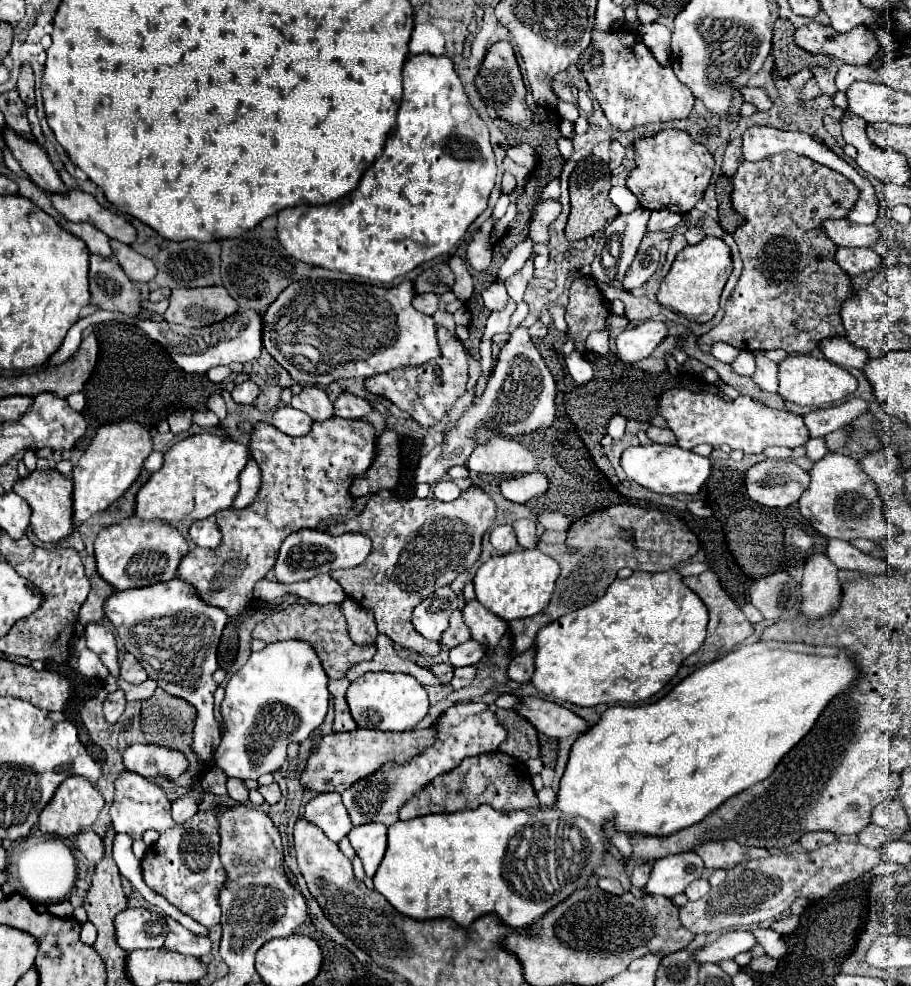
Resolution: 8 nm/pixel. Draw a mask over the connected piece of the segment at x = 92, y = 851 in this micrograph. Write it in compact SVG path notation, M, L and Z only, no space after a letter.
M91 830L79 834L75 846L83 852L83 856L85 856L91 864L97 864L97 862L103 858L103 842L101 842L101 836L95 834L95 832L91 832Z

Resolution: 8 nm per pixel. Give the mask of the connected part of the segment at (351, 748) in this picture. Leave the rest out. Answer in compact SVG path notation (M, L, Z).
M437 726L411 730L409 734L403 732L381 732L381 730L353 730L353 732L331 732L323 736L319 750L315 750L307 762L307 768L299 776L301 784L315 794L337 792L341 794L347 790L355 780L363 780L365 776L375 774L383 764L405 764L411 756L419 754L423 748L435 744Z

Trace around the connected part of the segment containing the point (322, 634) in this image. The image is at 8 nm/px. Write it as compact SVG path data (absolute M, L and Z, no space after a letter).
M293 604L281 612L271 614L267 620L255 626L251 632L251 640L263 640L267 644L283 642L283 640L303 640L311 644L323 664L323 670L329 678L343 678L345 672L363 660L371 660L375 656L375 644L355 644L347 630L347 620L343 616L341 604Z

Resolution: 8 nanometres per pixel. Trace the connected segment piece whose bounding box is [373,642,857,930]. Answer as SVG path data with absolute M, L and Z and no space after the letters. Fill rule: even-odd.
M755 642L749 646L741 646L739 650L723 656L721 660L715 660L711 664L705 664L703 668L695 670L691 676L687 676L683 682L679 682L667 696L657 700L655 704L647 706L613 706L603 712L597 724L593 724L583 736L575 740L569 752L569 762L565 768L565 774L561 778L561 786L557 792L557 800L553 806L539 806L529 810L511 810L511 812L497 812L491 806L479 806L477 810L465 810L455 814L427 814L405 822L395 822L389 828L389 842L385 858L373 878L375 890L387 898L387 902L393 904L397 912L403 916L411 916L415 920L431 920L431 918L451 918L459 926L469 926L473 920L477 920L481 914L495 914L499 922L511 930L531 926L535 920L539 920L543 914L547 914L551 908L555 908L559 902L569 898L575 890L581 890L589 886L591 876L595 870L603 864L607 854L607 844L611 838L605 832L605 822L613 822L617 832L623 832L627 836L645 834L645 836L669 836L683 828L689 828L697 822L701 822L705 816L715 812L725 800L731 796L747 790L749 786L765 780L779 760L813 728L819 714L825 710L829 700L833 700L837 694L845 692L853 680L857 678L855 664L851 664L851 658L845 650L839 648L817 648L807 644L783 644L783 642ZM563 842L569 842L573 852L569 860L563 860Z

